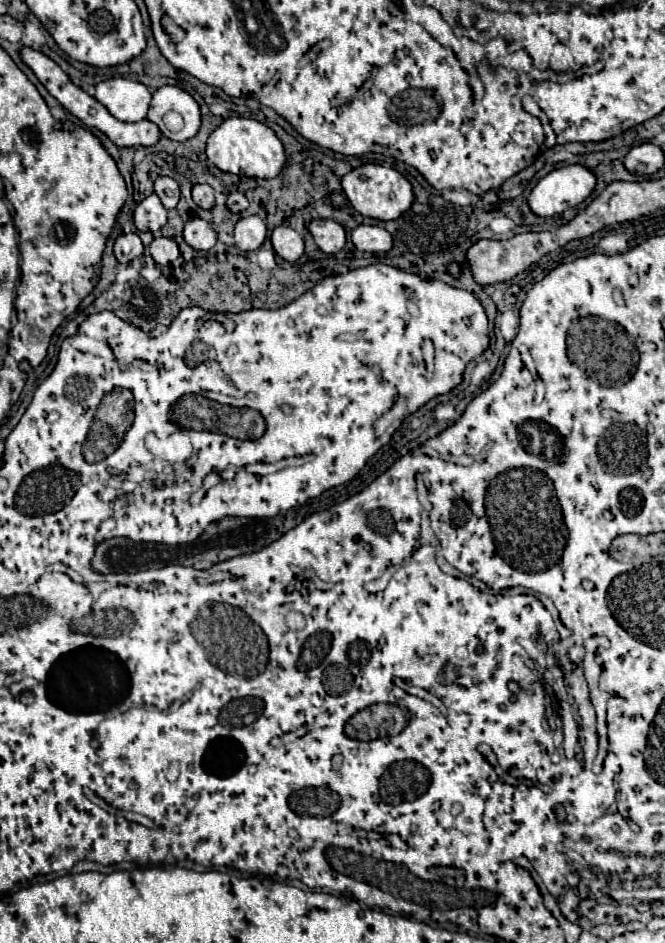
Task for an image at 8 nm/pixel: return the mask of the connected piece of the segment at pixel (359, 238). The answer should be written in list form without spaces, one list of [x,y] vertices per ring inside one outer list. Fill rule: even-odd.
[[[360,224],[350,238],[352,244],[362,252],[388,252],[392,248],[392,236],[382,226]]]

